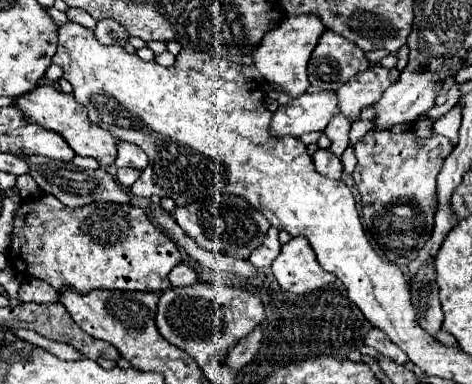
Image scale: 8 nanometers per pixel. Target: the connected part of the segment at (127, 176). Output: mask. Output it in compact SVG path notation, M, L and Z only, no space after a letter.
M118 168L116 172L116 180L124 186L124 188L130 188L138 178L140 178L140 170L132 170L132 168Z

